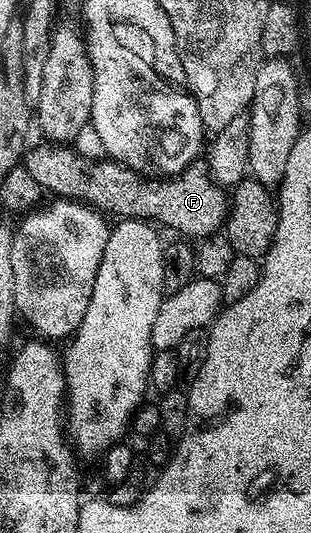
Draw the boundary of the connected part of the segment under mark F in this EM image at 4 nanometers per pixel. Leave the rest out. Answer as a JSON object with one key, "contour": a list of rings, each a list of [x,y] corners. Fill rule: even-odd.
{"contour":[[[42,142],[36,147],[34,144],[24,154],[21,166],[29,169],[37,185],[41,185],[44,192],[52,196],[86,203],[107,217],[115,215],[119,219],[154,221],[160,228],[172,227],[180,231],[183,234],[180,236],[195,235],[196,240],[216,234],[226,224],[229,214],[228,192],[211,180],[202,162],[188,162],[179,175],[148,177],[129,169],[124,163],[116,163],[114,159],[87,159],[74,146]]]}

